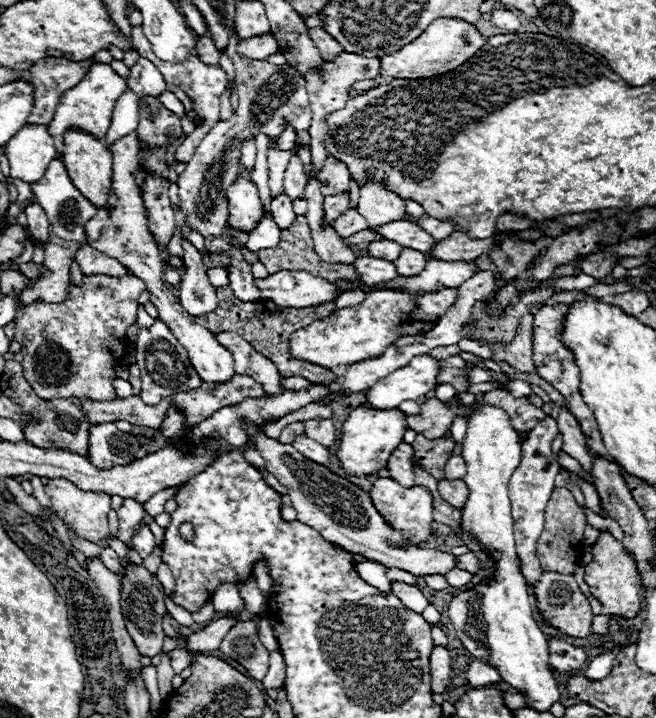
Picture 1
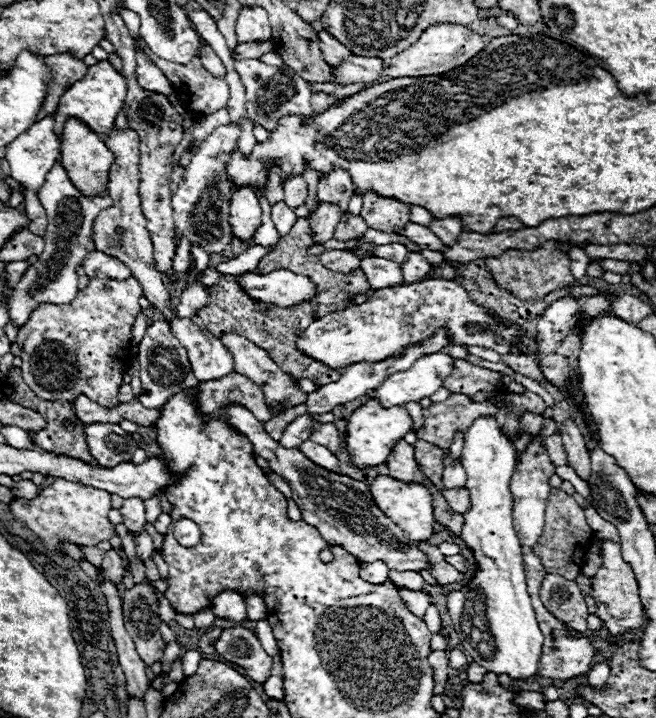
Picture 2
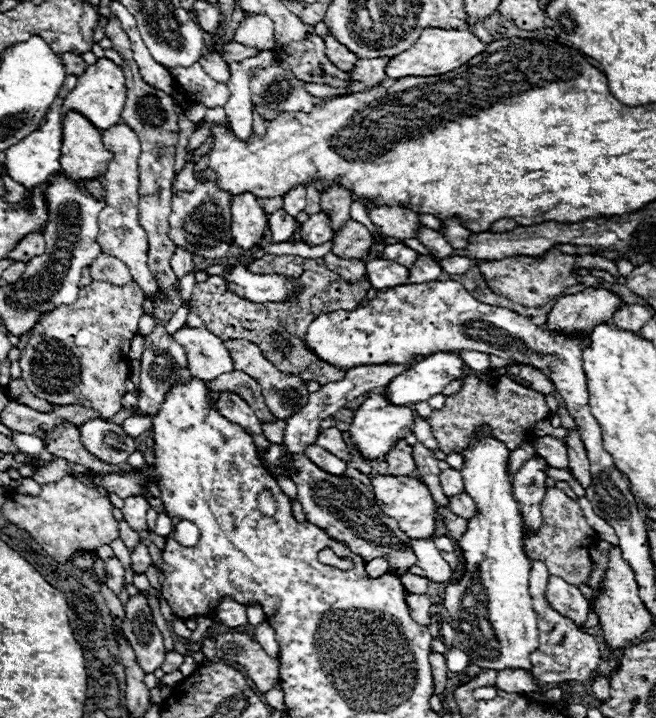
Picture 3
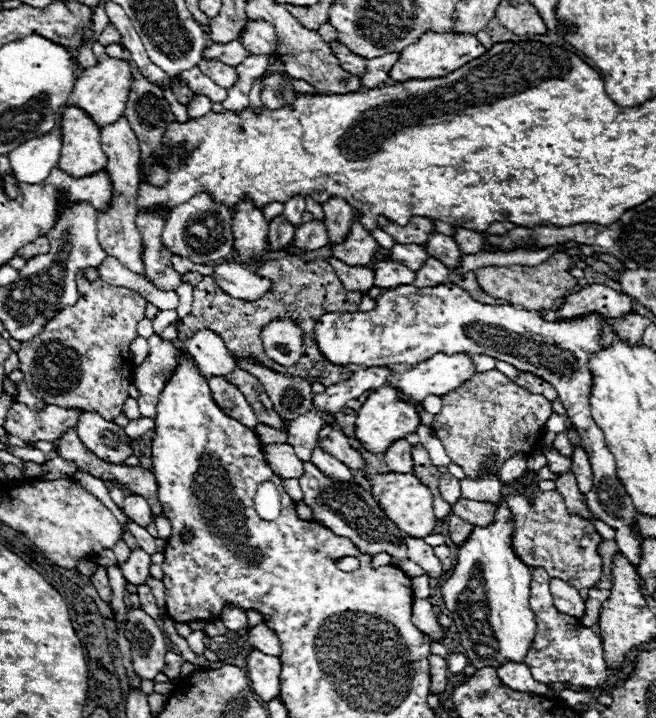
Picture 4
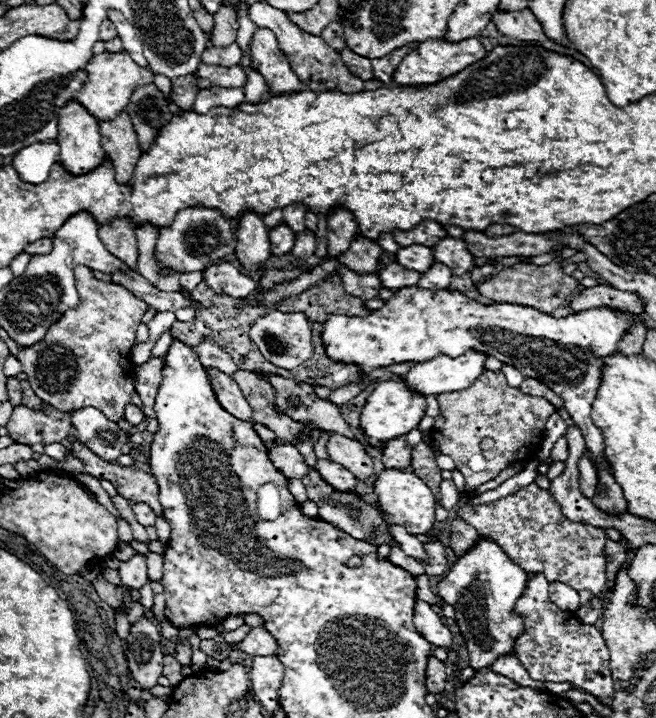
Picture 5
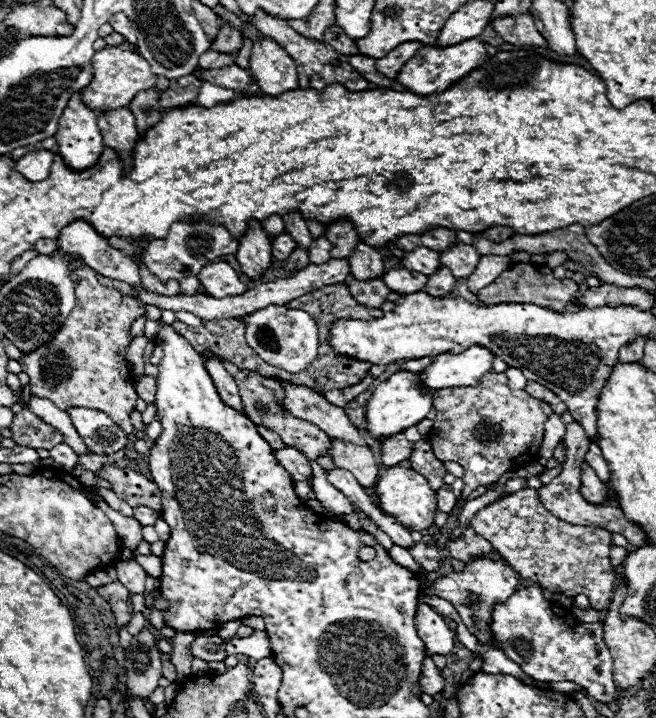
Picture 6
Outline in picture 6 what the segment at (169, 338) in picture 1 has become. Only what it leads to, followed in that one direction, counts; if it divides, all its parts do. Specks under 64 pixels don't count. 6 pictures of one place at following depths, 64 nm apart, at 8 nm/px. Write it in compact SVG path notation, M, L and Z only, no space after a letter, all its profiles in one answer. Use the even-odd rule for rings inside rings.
M144 374L144 376L140 376L140 378L134 382L134 386L136 386L138 398L142 398L146 404L152 404L152 402L154 402L154 394L156 394L156 388L158 388L156 378Z

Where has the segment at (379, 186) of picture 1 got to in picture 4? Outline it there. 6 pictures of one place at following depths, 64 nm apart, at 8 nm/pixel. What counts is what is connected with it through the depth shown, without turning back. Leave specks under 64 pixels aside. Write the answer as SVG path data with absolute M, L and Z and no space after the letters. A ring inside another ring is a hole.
M378 216L378 226L386 234L390 234L394 238L394 242L398 242L398 244L420 244L422 246L426 242L428 234L434 232L432 222L428 218L418 218L418 216L412 216L406 226L400 226L400 224L388 220L386 216Z

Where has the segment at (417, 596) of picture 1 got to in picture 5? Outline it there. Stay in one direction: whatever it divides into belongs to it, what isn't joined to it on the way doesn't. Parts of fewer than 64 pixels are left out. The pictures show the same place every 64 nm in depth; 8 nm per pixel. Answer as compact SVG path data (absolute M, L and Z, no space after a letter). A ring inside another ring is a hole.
M424 600L416 602L416 612L414 612L414 624L416 630L432 644L432 646L442 646L448 648L452 644L452 634L450 630L442 624L442 618L432 610L432 606Z

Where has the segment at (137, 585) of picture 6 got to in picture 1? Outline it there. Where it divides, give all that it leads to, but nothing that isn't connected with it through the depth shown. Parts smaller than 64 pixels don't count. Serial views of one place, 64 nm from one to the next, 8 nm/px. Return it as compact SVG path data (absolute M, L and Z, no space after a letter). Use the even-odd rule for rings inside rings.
M142 524L132 536L132 548L140 554L140 558L146 558L154 550L154 546L156 542L154 542L154 534L150 532L150 526Z

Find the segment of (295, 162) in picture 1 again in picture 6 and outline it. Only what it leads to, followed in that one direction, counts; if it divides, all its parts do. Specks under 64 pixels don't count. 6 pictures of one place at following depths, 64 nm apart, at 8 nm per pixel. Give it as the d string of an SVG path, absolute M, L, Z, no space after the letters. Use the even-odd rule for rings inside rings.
M290 212L288 216L284 216L284 228L298 246L306 246L306 248L312 246L312 236L306 228L306 220L300 218L300 212Z

